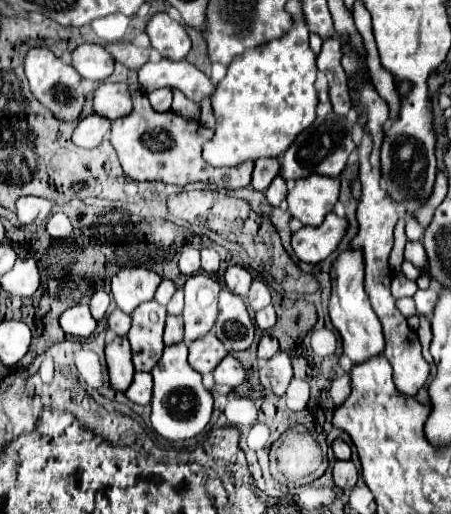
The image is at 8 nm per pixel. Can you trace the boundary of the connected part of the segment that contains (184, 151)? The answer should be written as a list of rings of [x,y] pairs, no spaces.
[[[136,91],[134,97],[134,111],[128,117],[120,117],[112,123],[110,143],[114,145],[120,165],[124,173],[134,181],[164,181],[172,185],[188,185],[196,181],[204,181],[216,185],[220,189],[238,189],[246,187],[252,181],[254,163],[246,161],[240,167],[210,167],[202,161],[202,141],[208,139],[206,133],[198,131],[196,121],[186,121],[184,117],[176,115],[174,111],[158,113],[150,107],[148,97],[144,91]]]

